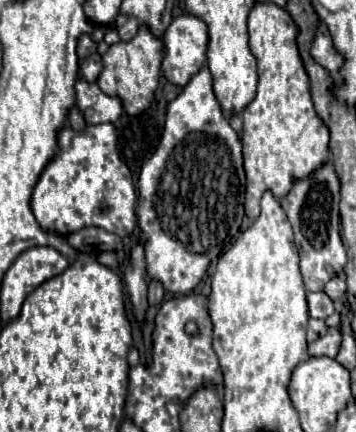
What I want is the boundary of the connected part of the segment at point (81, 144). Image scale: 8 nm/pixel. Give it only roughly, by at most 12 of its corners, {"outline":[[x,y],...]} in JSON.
{"outline":[[114,124],[58,130],[30,206],[46,232],[136,228]]}

